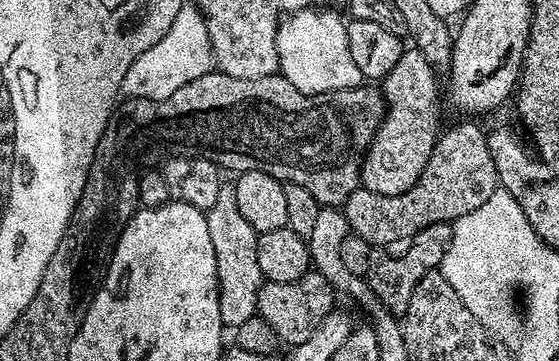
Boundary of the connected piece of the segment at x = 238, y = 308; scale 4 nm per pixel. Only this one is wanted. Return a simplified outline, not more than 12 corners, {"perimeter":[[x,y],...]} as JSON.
{"perimeter":[[231,188],[206,211],[220,321],[257,316],[258,235]]}

